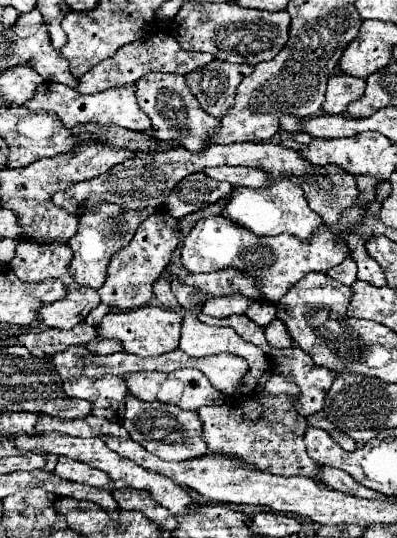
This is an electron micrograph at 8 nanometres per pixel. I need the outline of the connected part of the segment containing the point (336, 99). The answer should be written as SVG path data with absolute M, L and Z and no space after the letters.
M337 74L327 82L323 110L327 114L343 114L347 110L347 104L357 100L363 94L363 90L365 90L365 80Z

